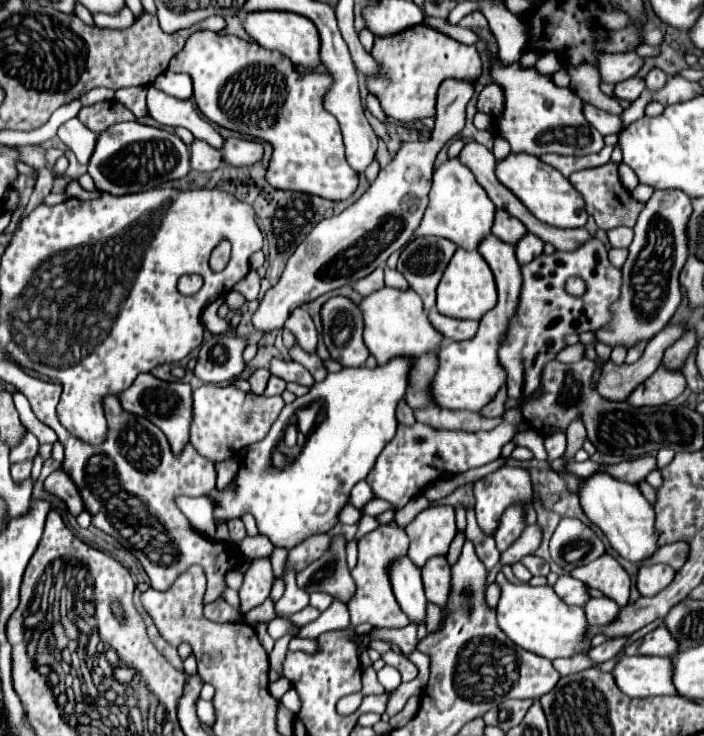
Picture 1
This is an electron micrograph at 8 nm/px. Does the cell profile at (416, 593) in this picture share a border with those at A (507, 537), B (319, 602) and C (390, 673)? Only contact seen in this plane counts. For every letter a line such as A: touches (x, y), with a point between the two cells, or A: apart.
A: apart
B: apart
C: apart

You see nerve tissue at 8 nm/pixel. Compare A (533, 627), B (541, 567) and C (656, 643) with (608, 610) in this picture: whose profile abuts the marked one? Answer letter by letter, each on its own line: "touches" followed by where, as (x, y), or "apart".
A: touches (585, 616)
B: apart
C: apart

